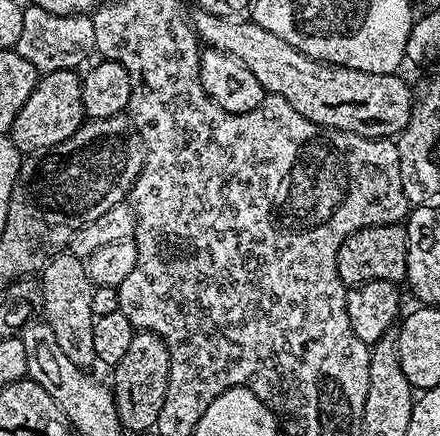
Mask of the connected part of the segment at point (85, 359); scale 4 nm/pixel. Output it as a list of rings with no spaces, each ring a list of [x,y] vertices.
[[[62,251],[47,262],[39,280],[43,321],[51,327],[55,335],[55,343],[59,343],[63,355],[67,355],[71,363],[82,367],[94,364],[97,361],[95,342],[91,336],[94,319],[91,311],[91,295],[94,285],[87,275],[84,260],[74,253]]]

